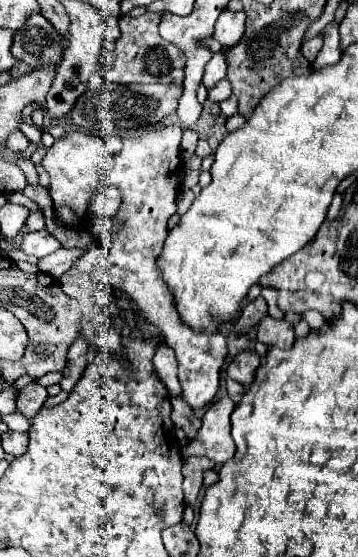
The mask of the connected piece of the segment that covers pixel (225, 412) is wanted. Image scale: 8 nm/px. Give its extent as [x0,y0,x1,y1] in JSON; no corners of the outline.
[182,396,236,464]

